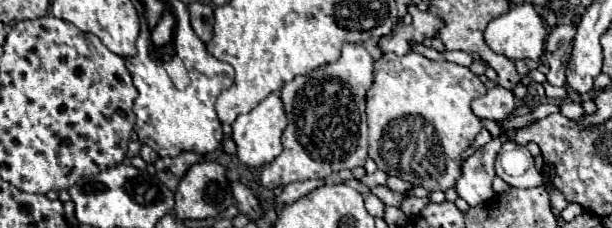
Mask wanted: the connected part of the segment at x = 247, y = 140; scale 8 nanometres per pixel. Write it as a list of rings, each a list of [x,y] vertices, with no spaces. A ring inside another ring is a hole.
[[[270,93],[264,101],[260,101],[250,113],[238,115],[232,123],[232,139],[236,143],[236,157],[244,167],[262,167],[274,161],[282,153],[282,131],[286,127],[284,105],[278,93]]]

